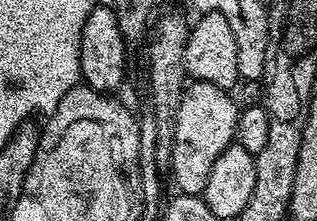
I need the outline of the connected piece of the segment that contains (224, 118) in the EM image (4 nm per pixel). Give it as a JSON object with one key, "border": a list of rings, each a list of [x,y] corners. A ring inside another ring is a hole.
{"border":[[[204,80],[188,83],[183,89],[181,106],[175,119],[173,162],[169,173],[182,195],[203,195],[205,182],[209,182],[209,170],[213,170],[213,162],[235,140],[235,127],[241,108],[235,105],[231,95],[228,89],[218,88],[213,82]]]}

